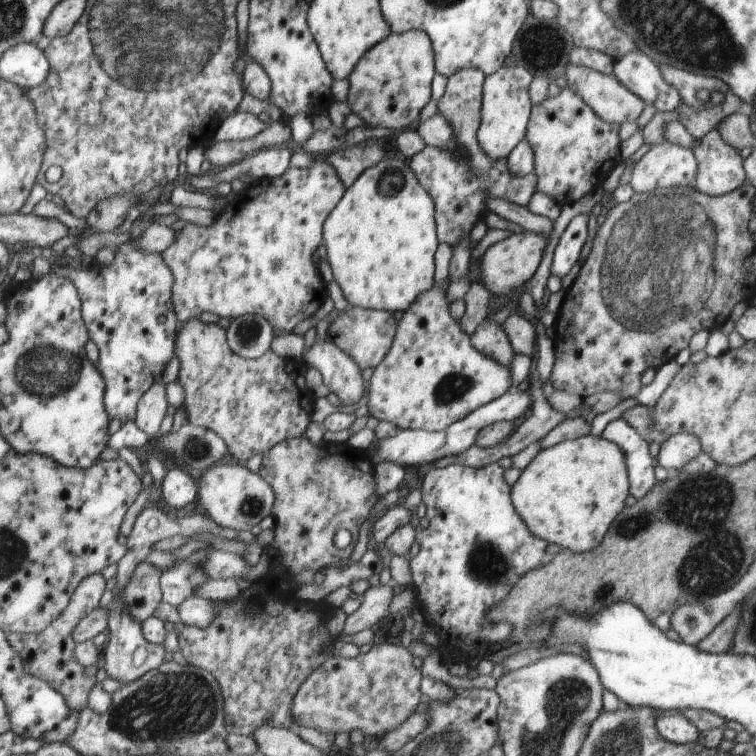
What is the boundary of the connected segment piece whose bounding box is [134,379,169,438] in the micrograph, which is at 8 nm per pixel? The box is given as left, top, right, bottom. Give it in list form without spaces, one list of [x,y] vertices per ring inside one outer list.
[[[159,379],[150,386],[145,396],[141,398],[138,405],[138,416],[134,422],[142,432],[146,432],[151,438],[156,436],[160,430],[160,424],[166,416],[168,401],[166,398],[164,382]]]

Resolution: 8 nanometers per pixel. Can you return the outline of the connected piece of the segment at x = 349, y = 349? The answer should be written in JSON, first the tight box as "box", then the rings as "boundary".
{"box":[329,306,397,370],"boundary":[[[348,306],[340,312],[329,329],[330,340],[345,350],[358,363],[362,370],[374,368],[386,358],[396,334],[397,320],[390,311]]]}

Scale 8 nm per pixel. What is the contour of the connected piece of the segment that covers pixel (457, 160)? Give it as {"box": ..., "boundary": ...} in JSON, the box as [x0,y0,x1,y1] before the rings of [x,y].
{"box":[407,68,536,248],"boundary":[[[477,68],[459,70],[447,78],[444,96],[437,102],[437,112],[452,126],[456,148],[460,150],[456,150],[454,154],[454,150],[445,150],[445,147],[426,145],[418,154],[407,160],[422,188],[434,200],[439,242],[444,242],[451,248],[458,246],[458,242],[462,242],[462,238],[470,234],[476,223],[483,220],[489,210],[486,202],[490,198],[500,198],[527,207],[536,192],[536,173],[512,177],[506,157],[490,158],[478,144],[477,130],[481,123],[482,92],[486,77],[484,72]]]}

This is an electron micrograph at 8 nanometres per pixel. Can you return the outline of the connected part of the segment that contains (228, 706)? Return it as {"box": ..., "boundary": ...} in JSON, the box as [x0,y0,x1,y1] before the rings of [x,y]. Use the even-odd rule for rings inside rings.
{"box":[178,435,377,737],"boundary":[[[306,435],[279,442],[263,454],[258,474],[270,483],[274,490],[274,539],[268,548],[276,548],[278,554],[269,572],[259,581],[261,594],[256,600],[231,598],[218,601],[218,614],[212,624],[206,627],[180,625],[178,646],[188,665],[199,667],[216,676],[225,698],[225,722],[229,733],[245,737],[254,736],[262,726],[297,730],[292,718],[292,701],[302,683],[326,660],[337,655],[335,650],[324,650],[333,636],[326,626],[330,620],[328,608],[314,610],[312,603],[295,598],[294,594],[302,586],[314,584],[316,572],[320,568],[338,564],[349,558],[358,542],[360,526],[369,517],[370,510],[377,502],[376,482],[372,478],[373,467],[369,455],[359,452],[344,443],[312,444]],[[338,530],[348,530],[352,536],[350,546],[338,549],[334,546],[334,536]]]}

